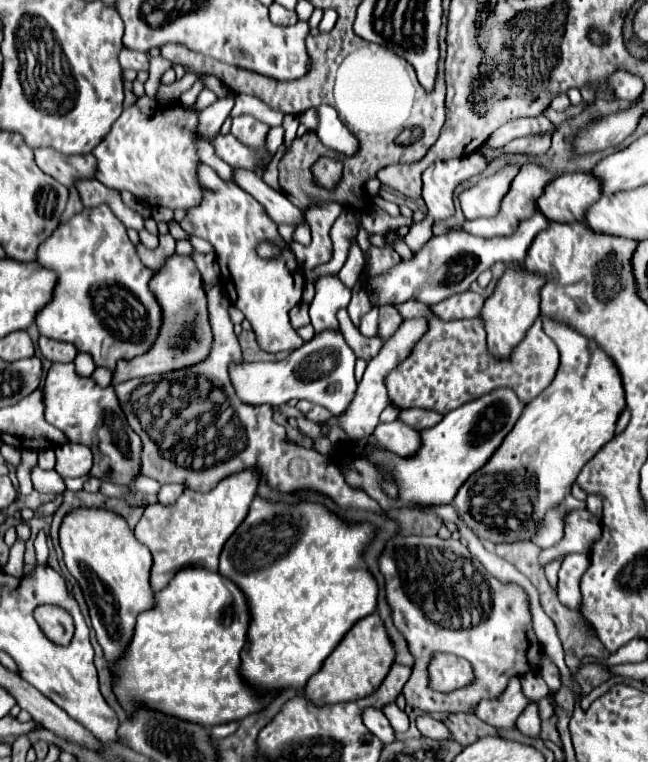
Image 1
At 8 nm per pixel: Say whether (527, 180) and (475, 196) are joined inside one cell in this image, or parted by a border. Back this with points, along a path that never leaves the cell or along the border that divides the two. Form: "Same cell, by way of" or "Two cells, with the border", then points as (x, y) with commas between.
Two cells, with the border (467, 220), (495, 217), (500, 212), (502, 199), (508, 194), (512, 181), (516, 178), (516, 175), (519, 175), (521, 168)

